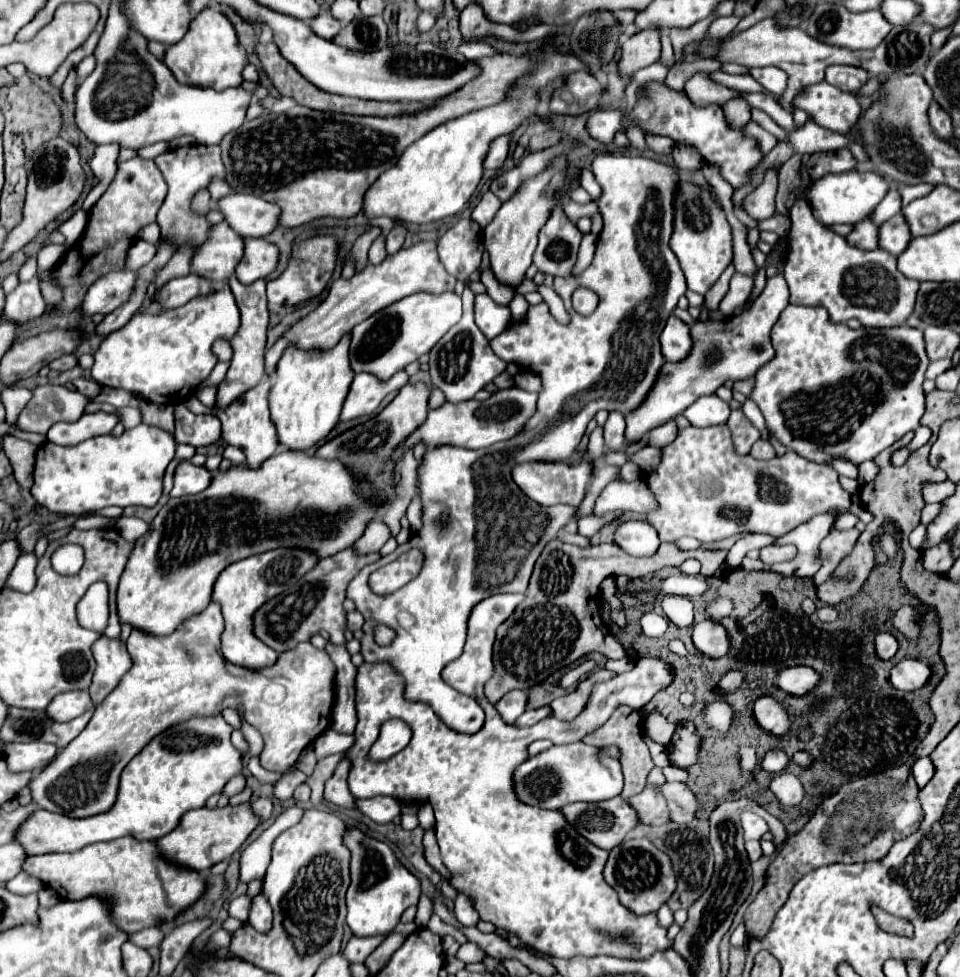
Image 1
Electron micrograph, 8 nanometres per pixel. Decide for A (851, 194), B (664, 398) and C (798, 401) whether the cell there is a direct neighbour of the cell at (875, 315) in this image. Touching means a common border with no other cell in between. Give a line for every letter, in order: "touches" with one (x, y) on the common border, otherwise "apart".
A: touches (812, 211)
B: touches (785, 280)
C: touches (822, 307)

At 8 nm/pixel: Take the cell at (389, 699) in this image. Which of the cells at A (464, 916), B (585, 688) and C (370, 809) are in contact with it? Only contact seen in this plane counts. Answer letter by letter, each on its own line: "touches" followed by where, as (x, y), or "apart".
A: touches (471, 903)
B: touches (586, 702)
C: touches (381, 795)

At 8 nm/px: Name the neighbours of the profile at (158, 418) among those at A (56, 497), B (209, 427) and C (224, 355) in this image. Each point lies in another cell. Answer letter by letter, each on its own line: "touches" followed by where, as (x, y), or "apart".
A: touches (158, 427)
B: touches (173, 420)
C: apart

